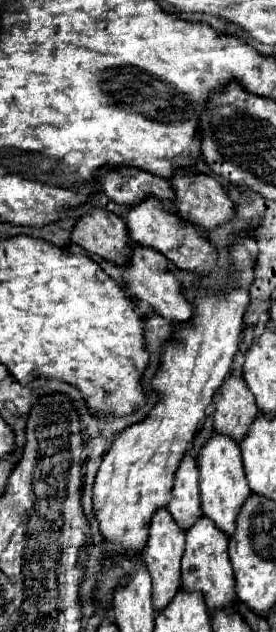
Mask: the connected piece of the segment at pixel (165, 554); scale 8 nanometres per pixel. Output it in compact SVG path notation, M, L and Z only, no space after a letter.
M158 509L152 515L150 521L150 535L148 541L142 549L142 561L146 569L152 575L152 597L154 597L154 609L162 609L170 603L170 597L180 589L180 559L182 559L182 549L184 549L184 531L178 527L170 511Z

